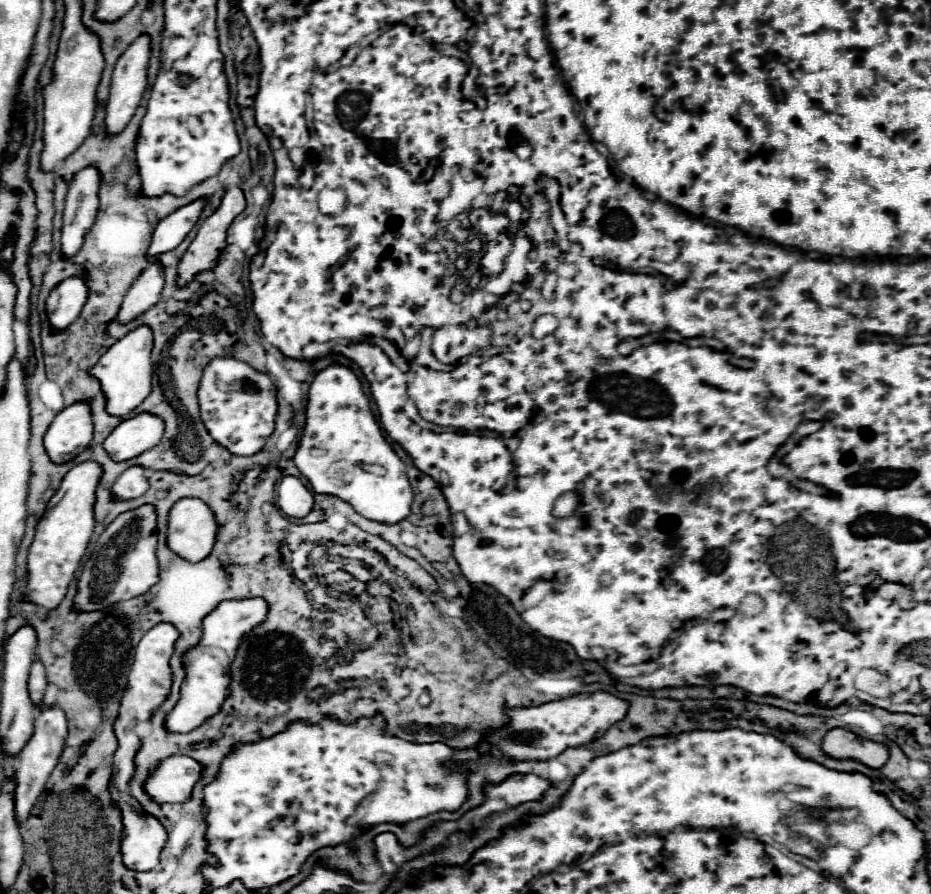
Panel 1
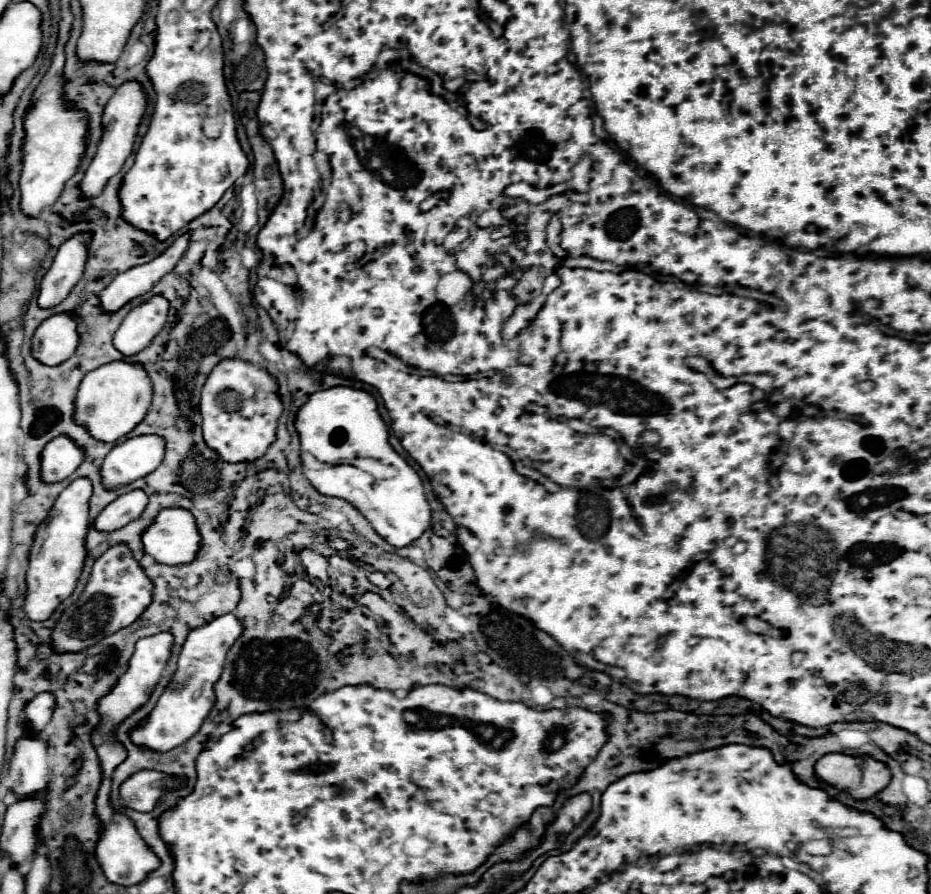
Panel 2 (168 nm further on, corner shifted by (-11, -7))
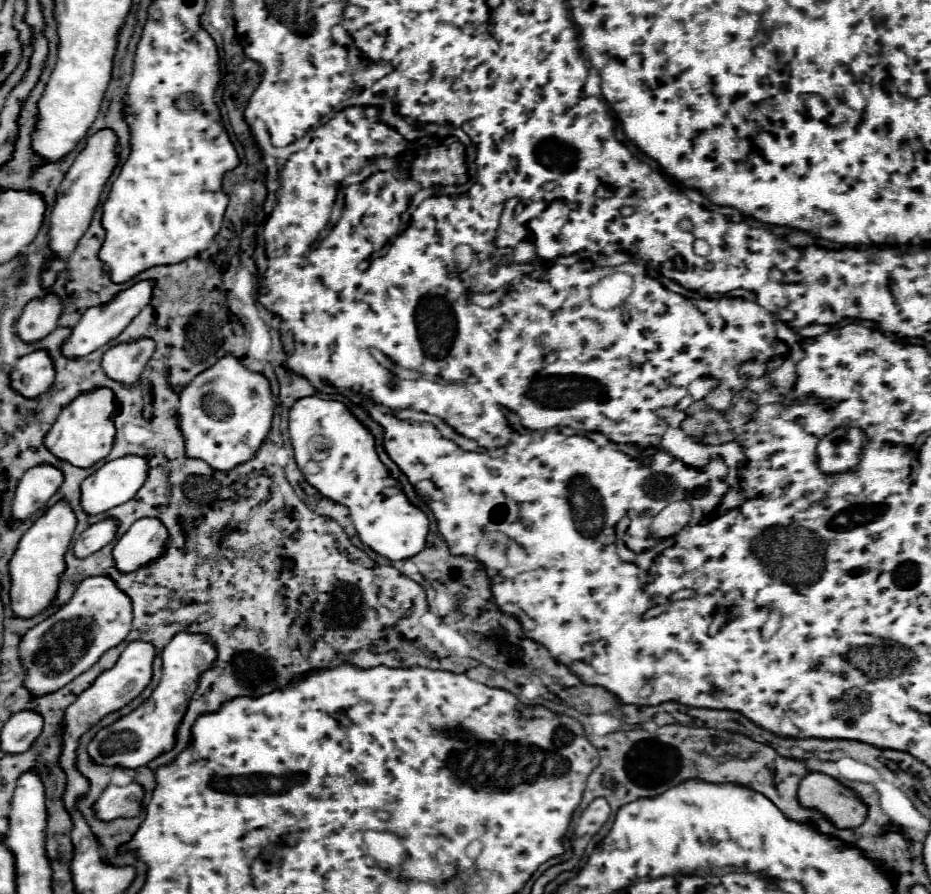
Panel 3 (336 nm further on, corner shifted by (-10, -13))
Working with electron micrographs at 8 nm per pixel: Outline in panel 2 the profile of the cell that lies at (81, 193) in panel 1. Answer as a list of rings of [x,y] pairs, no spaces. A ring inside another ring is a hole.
[[[79,233],[79,235],[73,235],[71,239],[67,239],[59,247],[59,251],[53,259],[53,265],[41,279],[37,307],[41,307],[41,309],[55,307],[69,295],[69,291],[75,287],[75,283],[83,275],[89,239],[91,239],[89,233]]]

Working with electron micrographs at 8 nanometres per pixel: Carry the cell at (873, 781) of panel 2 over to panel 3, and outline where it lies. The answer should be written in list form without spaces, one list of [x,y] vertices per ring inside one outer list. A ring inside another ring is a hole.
[[[810,771],[800,781],[798,799],[804,807],[820,809],[838,827],[858,827],[864,823],[868,813],[866,803],[856,795],[856,791],[818,771]]]

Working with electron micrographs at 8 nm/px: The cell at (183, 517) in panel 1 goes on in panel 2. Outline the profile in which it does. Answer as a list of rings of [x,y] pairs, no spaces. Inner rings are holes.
[[[161,509],[141,533],[143,553],[161,565],[183,565],[195,559],[199,549],[195,519],[185,509]]]

